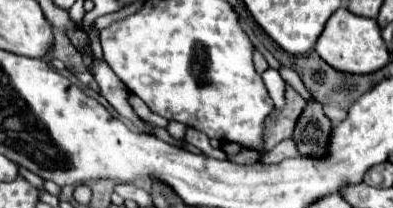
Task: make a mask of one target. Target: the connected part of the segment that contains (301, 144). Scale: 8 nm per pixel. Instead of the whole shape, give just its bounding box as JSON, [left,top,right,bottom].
[293,99,333,159]

